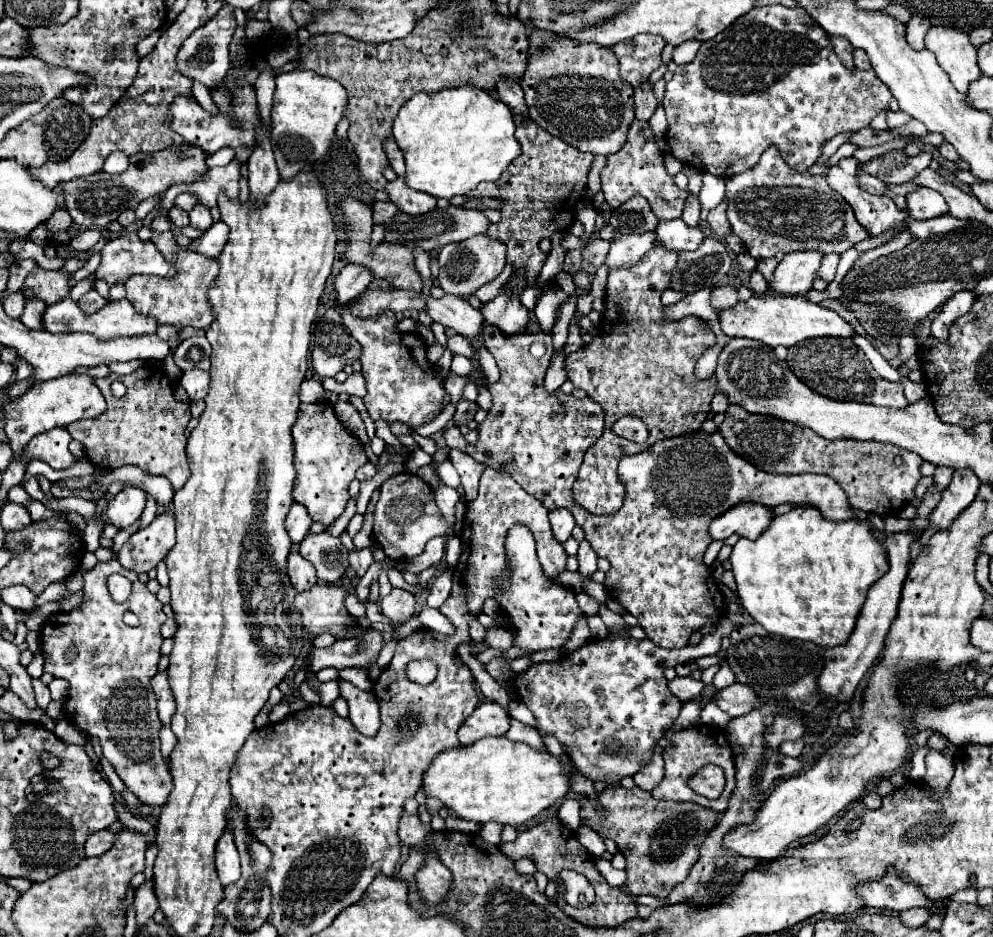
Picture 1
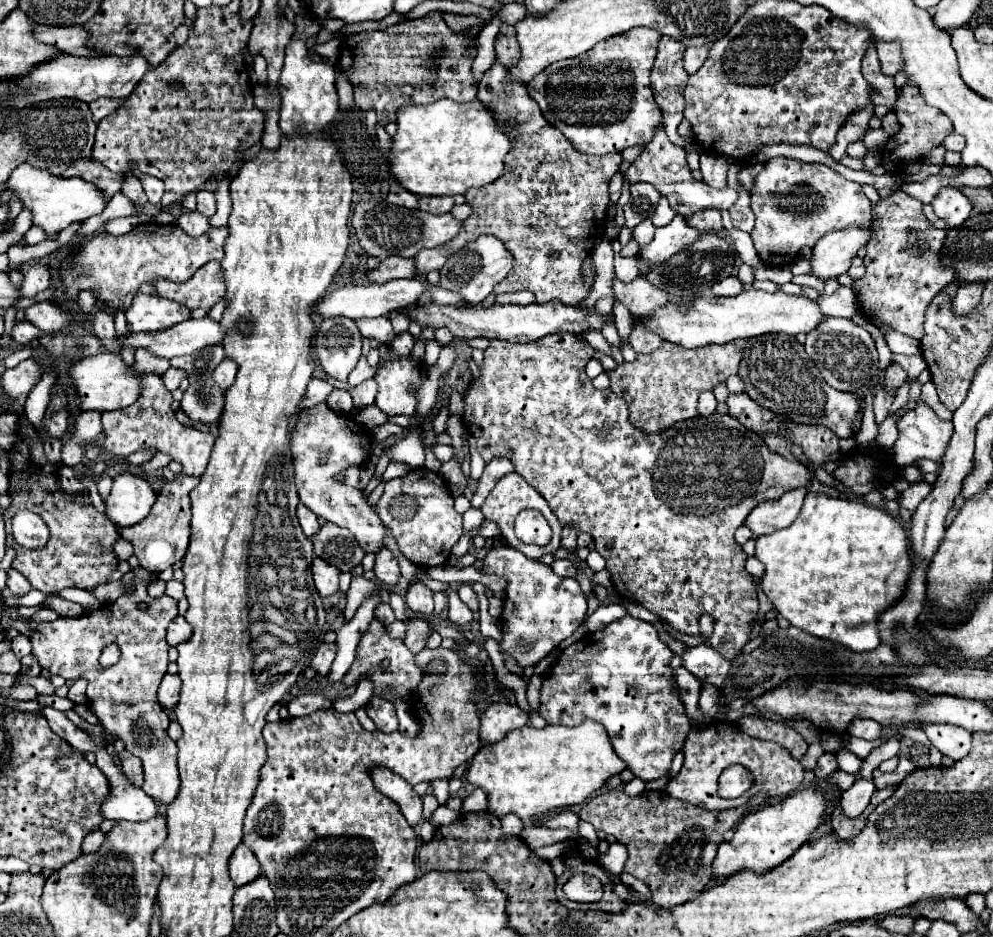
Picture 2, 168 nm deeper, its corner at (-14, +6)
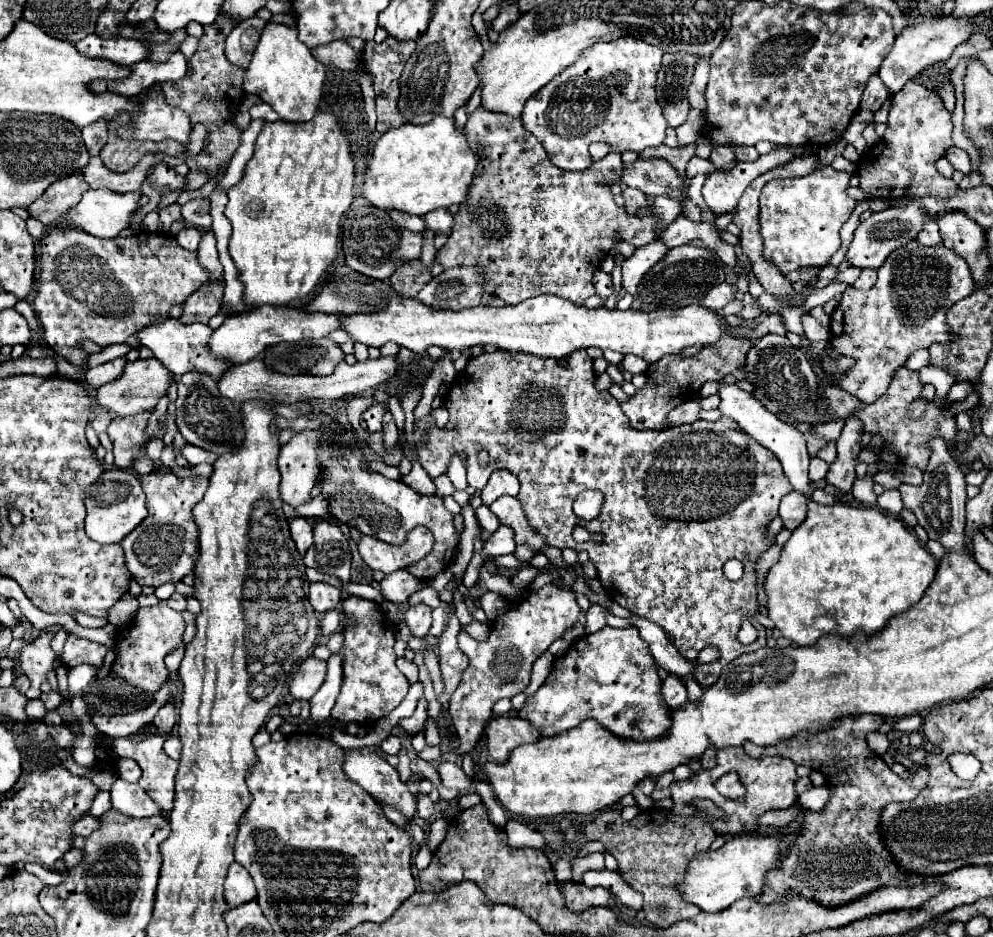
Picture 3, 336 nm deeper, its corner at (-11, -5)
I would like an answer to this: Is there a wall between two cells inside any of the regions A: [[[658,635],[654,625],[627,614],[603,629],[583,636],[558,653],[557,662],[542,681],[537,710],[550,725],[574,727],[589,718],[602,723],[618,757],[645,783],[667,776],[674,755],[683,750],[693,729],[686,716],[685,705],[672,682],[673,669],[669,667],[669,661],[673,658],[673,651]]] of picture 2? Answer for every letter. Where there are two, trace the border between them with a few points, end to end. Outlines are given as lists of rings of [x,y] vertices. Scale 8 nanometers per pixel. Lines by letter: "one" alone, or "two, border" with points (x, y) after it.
A: one

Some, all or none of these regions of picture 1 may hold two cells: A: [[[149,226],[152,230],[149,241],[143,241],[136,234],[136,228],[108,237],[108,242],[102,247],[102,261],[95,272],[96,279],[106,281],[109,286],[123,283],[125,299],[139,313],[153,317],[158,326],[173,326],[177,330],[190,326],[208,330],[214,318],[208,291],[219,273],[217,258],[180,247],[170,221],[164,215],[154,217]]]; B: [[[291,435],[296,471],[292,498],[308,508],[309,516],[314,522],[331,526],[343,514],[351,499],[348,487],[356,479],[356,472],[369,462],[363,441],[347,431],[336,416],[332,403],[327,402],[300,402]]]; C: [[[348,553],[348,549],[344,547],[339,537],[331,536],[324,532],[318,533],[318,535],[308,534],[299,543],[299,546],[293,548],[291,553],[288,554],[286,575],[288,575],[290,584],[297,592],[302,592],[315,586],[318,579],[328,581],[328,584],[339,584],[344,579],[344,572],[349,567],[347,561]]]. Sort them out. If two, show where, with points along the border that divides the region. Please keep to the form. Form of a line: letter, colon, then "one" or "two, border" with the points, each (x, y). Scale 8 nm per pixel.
A: two, border (149, 241), (170, 262), (175, 273), (171, 277), (136, 273), (123, 283)
B: one
C: two, border (297, 547), (298, 551), (313, 566), (318, 578)

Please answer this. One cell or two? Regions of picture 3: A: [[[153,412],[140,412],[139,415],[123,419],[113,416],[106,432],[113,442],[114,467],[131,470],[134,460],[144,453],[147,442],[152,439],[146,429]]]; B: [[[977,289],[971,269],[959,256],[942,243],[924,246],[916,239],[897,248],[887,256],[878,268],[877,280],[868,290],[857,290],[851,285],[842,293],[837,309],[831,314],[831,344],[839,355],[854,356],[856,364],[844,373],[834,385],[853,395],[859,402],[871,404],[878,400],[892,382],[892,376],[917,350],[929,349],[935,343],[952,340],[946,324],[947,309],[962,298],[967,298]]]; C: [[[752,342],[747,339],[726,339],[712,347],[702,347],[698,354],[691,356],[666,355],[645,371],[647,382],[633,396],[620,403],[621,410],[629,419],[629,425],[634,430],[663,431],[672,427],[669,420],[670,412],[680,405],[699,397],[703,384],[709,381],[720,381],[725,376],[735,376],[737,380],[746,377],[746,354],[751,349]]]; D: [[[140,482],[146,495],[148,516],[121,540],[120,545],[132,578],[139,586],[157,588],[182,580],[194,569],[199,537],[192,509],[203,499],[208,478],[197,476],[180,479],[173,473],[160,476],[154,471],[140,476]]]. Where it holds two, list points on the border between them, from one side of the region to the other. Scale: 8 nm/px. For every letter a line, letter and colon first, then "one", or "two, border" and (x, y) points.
A: one
B: one
C: one
D: one

